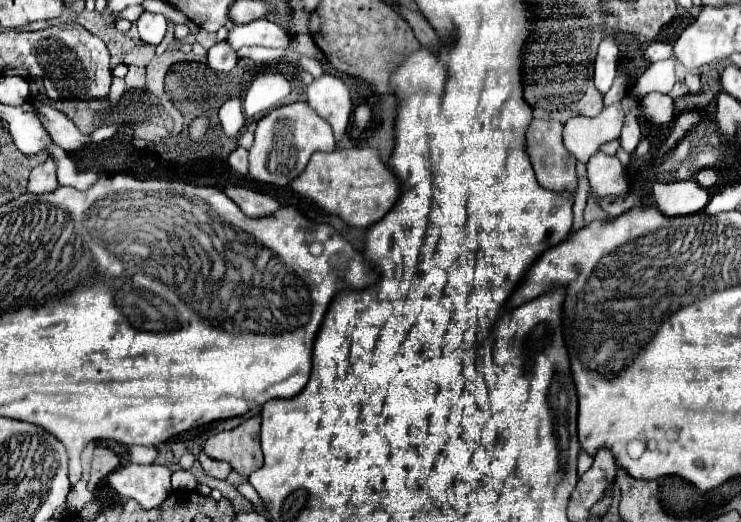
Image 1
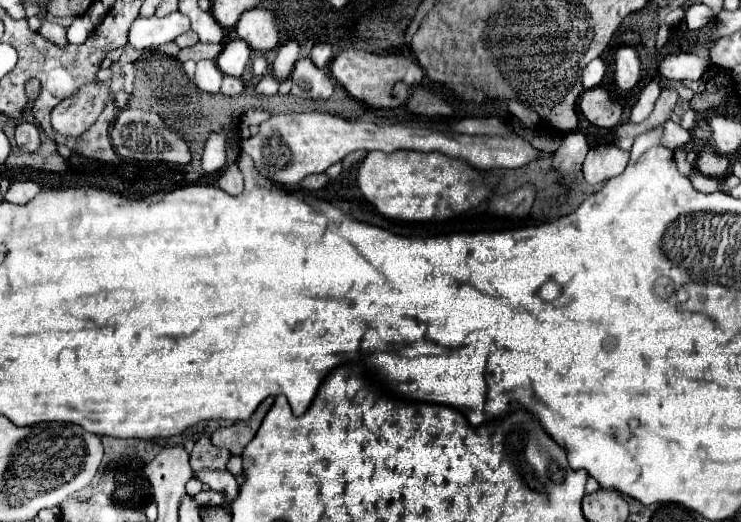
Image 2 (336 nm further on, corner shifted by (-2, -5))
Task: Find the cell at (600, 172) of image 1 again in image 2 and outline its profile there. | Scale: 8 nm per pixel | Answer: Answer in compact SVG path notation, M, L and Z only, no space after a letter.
M601 145L589 151L585 163L583 163L583 177L589 185L603 183L615 175L621 175L621 171L627 167L629 155L627 151L621 151L615 145Z

